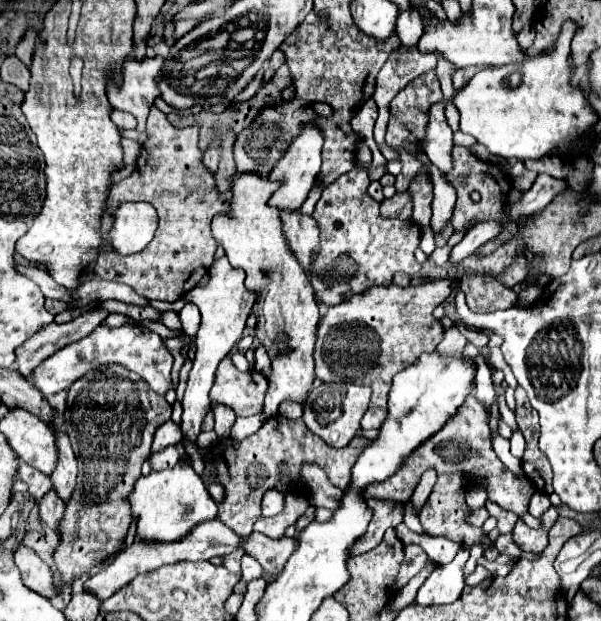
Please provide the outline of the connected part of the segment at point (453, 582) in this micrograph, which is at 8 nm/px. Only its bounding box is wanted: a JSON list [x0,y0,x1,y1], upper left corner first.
[416,551,468,605]

